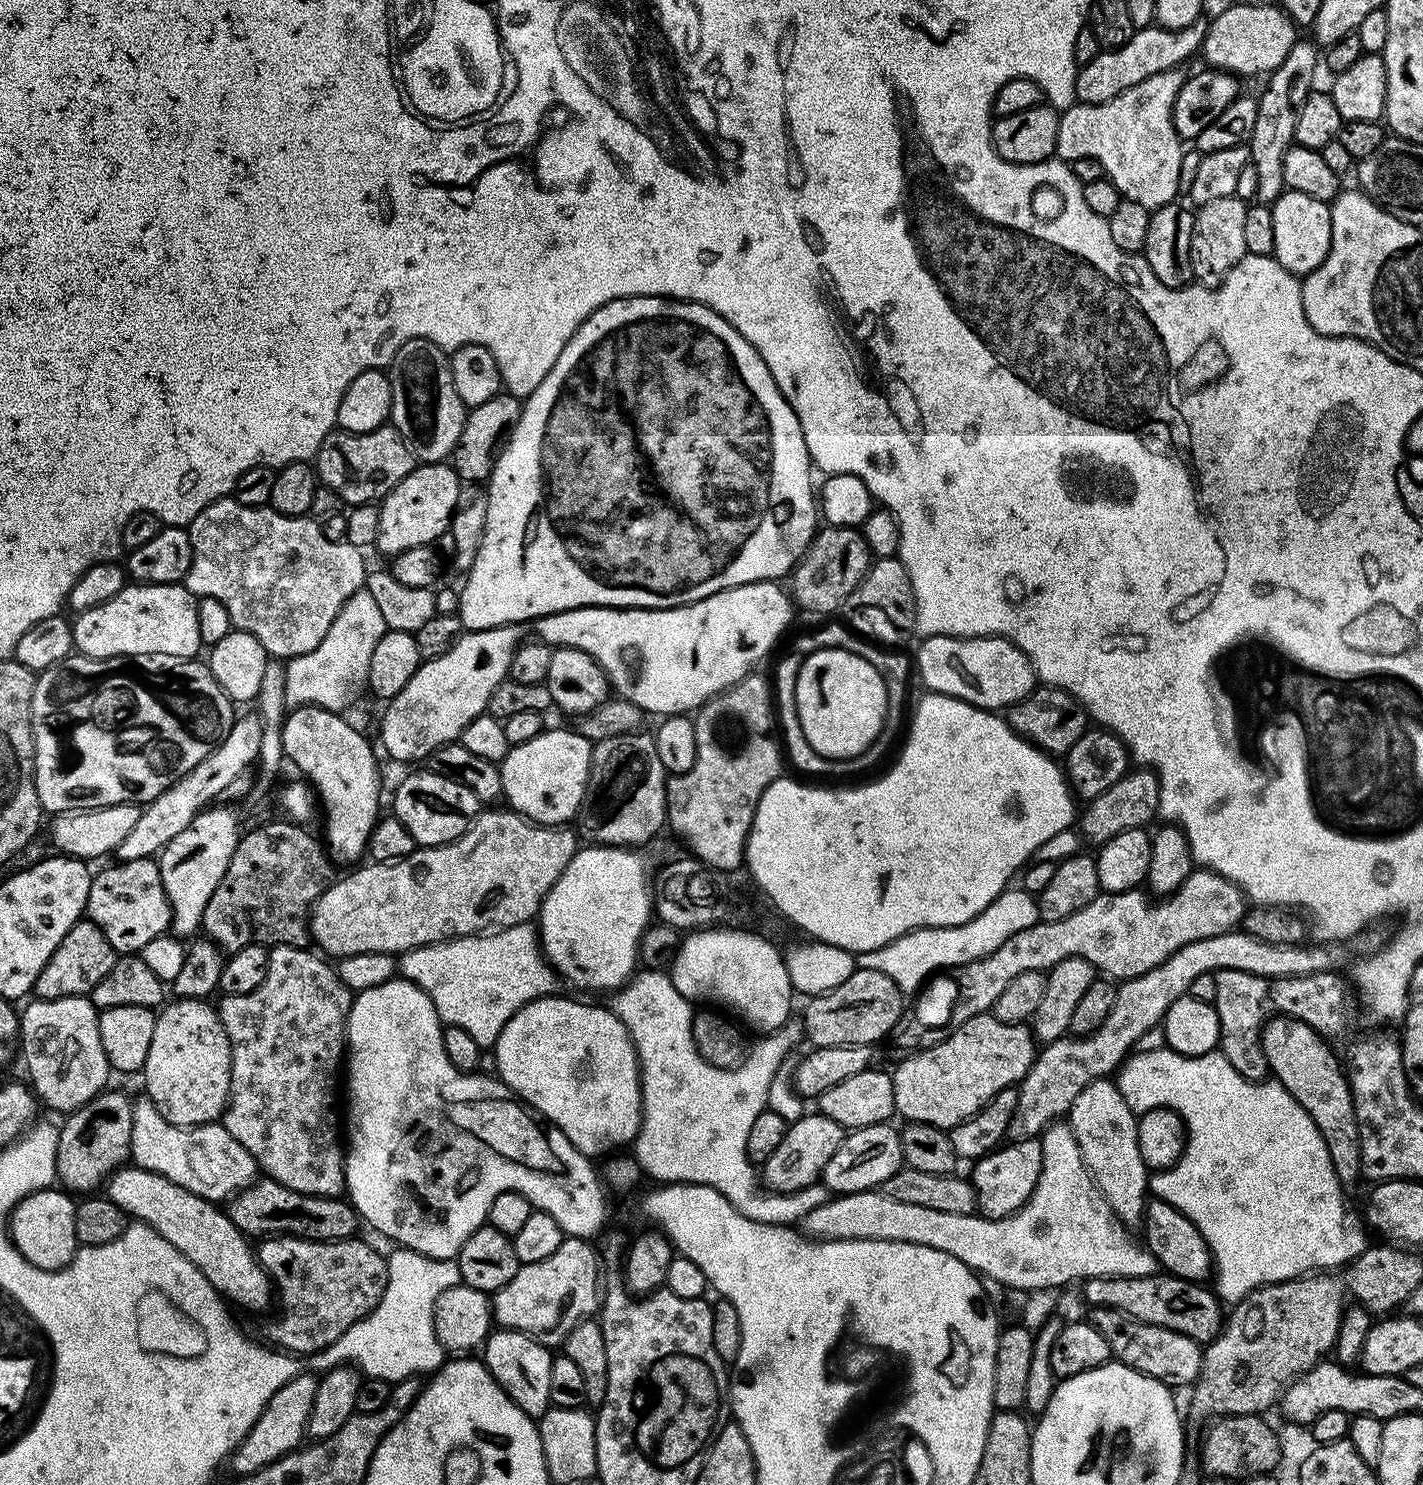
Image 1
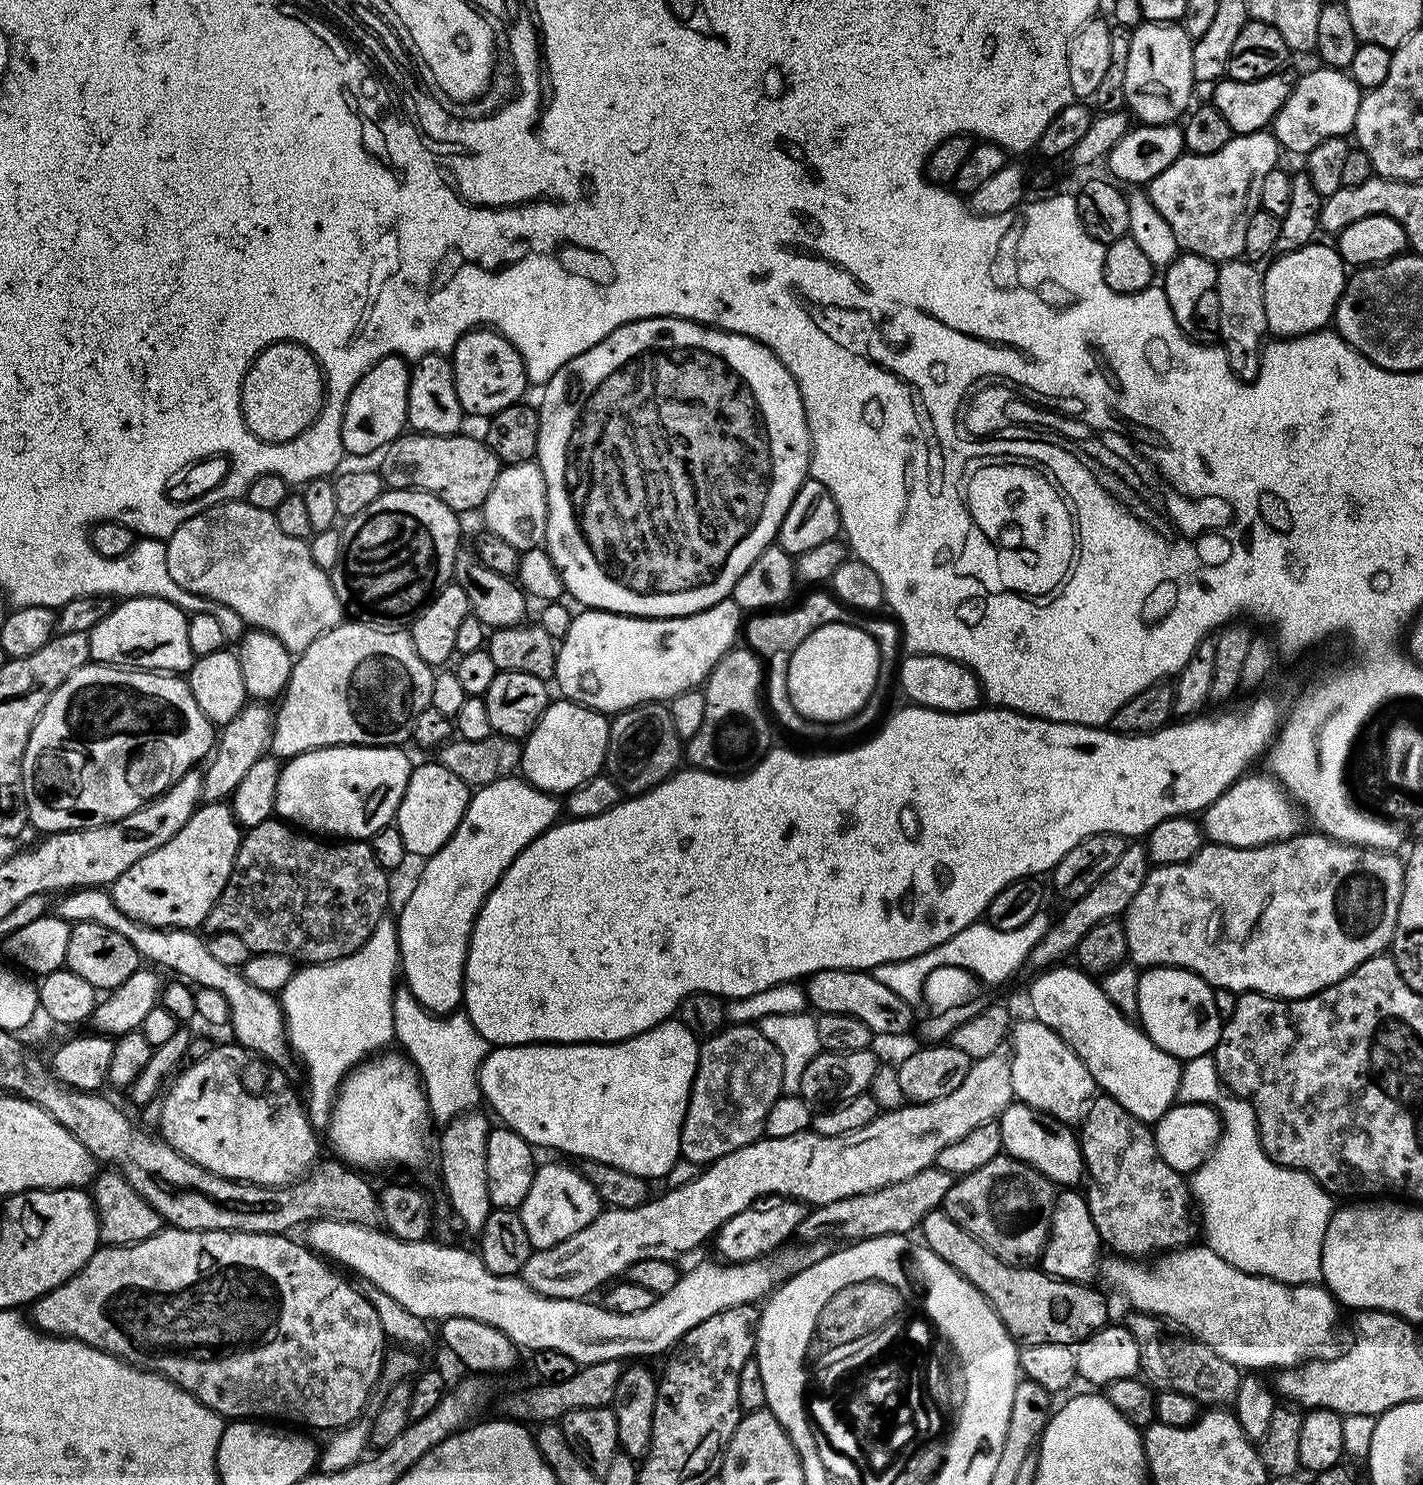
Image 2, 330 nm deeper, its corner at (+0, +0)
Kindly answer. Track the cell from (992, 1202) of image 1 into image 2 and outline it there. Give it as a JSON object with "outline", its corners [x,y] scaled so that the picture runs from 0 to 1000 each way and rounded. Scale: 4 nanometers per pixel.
{"outline":[[[756,801],[746,802],[743,805],[742,811],[739,815],[736,836],[729,849],[731,856],[744,862],[767,863],[768,861],[767,859],[770,857],[771,859],[772,857],[773,840],[774,841],[774,836],[769,826],[769,820],[766,820],[764,807],[760,803],[758,805]]]}

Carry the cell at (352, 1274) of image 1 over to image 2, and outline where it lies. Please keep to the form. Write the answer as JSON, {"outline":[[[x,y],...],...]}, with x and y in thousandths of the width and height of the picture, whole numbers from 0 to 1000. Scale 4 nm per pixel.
{"outline":[[[115,826],[105,834],[96,838],[70,839],[55,858],[52,858],[46,865],[35,869],[22,879],[21,889],[29,898],[56,902],[65,908],[72,908],[74,910],[79,911],[84,916],[89,916],[91,919],[102,924],[110,924],[112,927],[116,927],[118,930],[124,932],[129,937],[134,938],[136,942],[144,945],[155,955],[188,955],[191,958],[204,958],[214,962],[241,963],[254,956],[253,953],[261,940],[261,934],[268,931],[271,900],[268,890],[266,890],[266,884],[263,883],[263,879],[260,879],[260,877],[257,877],[252,867],[249,864],[247,865],[244,862],[245,860],[237,856],[230,848],[223,846],[216,837],[211,836],[210,838],[209,836],[204,835],[205,834],[204,832],[195,830],[140,830]]]}

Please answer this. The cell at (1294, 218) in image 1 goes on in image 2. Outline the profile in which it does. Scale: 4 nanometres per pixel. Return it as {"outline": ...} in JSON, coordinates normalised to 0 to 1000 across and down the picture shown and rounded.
{"outline":[[[923,163],[909,170],[897,172],[891,179],[891,181],[890,180],[888,181],[887,185],[888,187],[890,217],[892,224],[897,228],[904,228],[906,226],[917,226],[921,224],[933,222],[935,216],[938,213],[939,205],[944,197],[946,191],[946,178],[939,170],[938,166],[935,164]]]}

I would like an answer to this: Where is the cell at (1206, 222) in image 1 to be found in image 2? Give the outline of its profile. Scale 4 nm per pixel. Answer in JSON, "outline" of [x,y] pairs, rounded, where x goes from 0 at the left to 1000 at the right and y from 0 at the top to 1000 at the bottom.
{"outline":[[[874,174],[859,176],[855,182],[854,199],[855,207],[857,209],[858,230],[857,229],[857,231],[863,238],[866,251],[871,256],[879,257],[885,251],[885,244],[883,240],[889,231],[888,226],[892,226],[890,217],[888,187],[886,181]]]}

